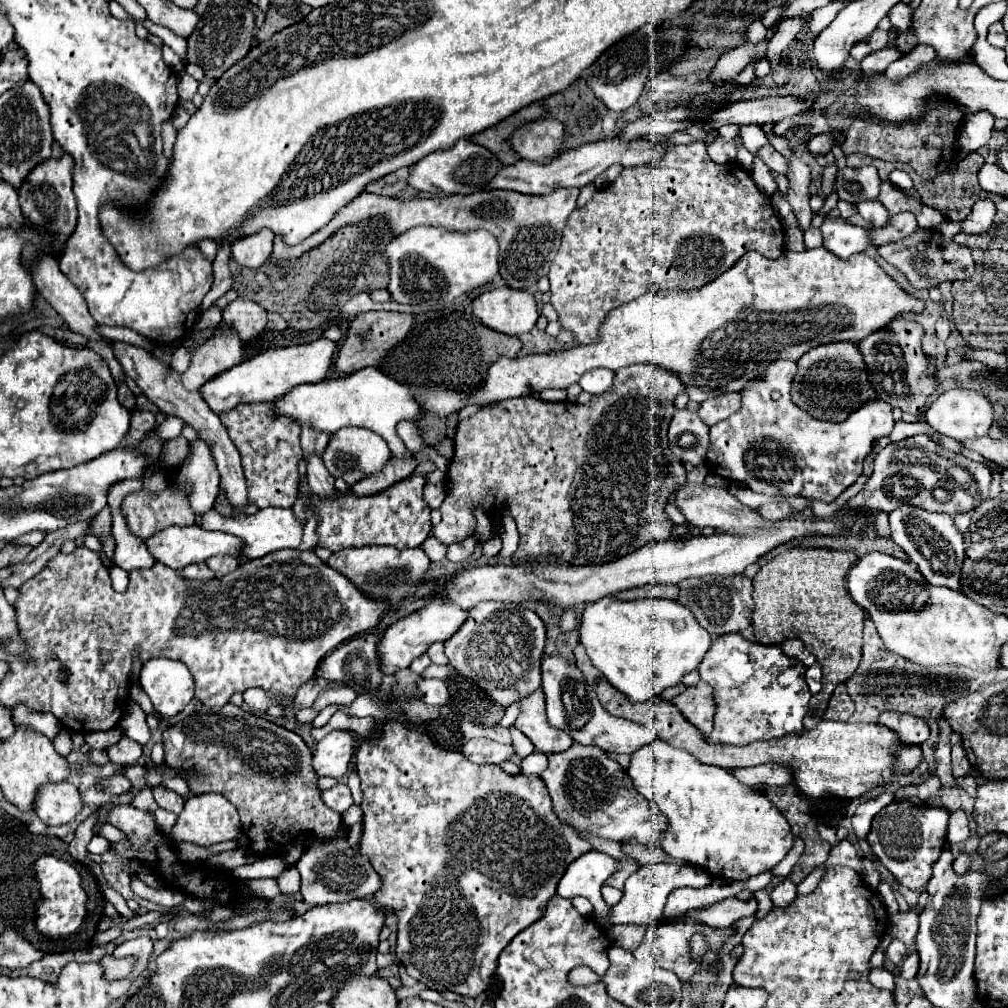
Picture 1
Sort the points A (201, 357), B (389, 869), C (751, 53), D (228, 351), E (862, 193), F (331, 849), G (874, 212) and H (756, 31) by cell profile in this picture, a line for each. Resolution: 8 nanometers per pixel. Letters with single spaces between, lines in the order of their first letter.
A D
B
C
E
F
G
H

